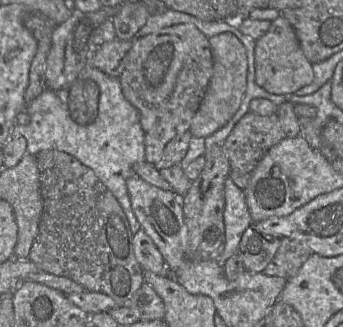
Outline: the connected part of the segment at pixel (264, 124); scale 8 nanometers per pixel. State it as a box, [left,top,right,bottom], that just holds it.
[223,113,285,173]

